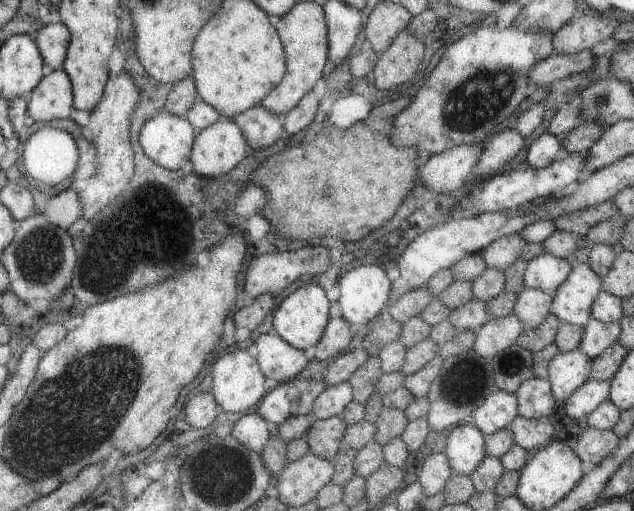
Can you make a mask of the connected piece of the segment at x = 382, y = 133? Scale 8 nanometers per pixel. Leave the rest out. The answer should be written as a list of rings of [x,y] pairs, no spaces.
[[[400,97],[395,98],[390,102],[381,102],[379,106],[371,107],[370,112],[367,117],[364,118],[363,121],[357,121],[351,124],[351,126],[347,126],[347,128],[337,128],[336,126],[330,124],[324,124],[321,127],[321,130],[315,134],[315,138],[311,140],[311,142],[303,142],[299,140],[297,144],[291,145],[287,147],[284,151],[272,154],[269,158],[266,158],[261,165],[259,165],[251,174],[248,176],[248,182],[253,183],[254,185],[263,187],[266,191],[267,198],[266,203],[264,204],[260,215],[267,222],[271,222],[271,224],[279,224],[279,228],[275,228],[275,232],[273,234],[277,234],[279,237],[287,238],[289,240],[303,240],[303,238],[321,238],[321,236],[333,236],[333,238],[339,238],[339,240],[353,240],[357,241],[357,238],[361,238],[361,236],[365,236],[365,234],[369,234],[373,228],[377,228],[379,224],[383,224],[386,226],[385,221],[387,218],[391,218],[393,216],[393,212],[395,212],[395,208],[401,209],[401,204],[403,204],[403,196],[407,194],[407,190],[413,186],[413,182],[418,180],[418,176],[416,175],[415,164],[413,161],[417,157],[417,152],[415,149],[410,149],[409,147],[396,147],[389,142],[389,133],[391,130],[391,121],[393,117],[403,108],[405,108],[409,103],[412,97]]]

